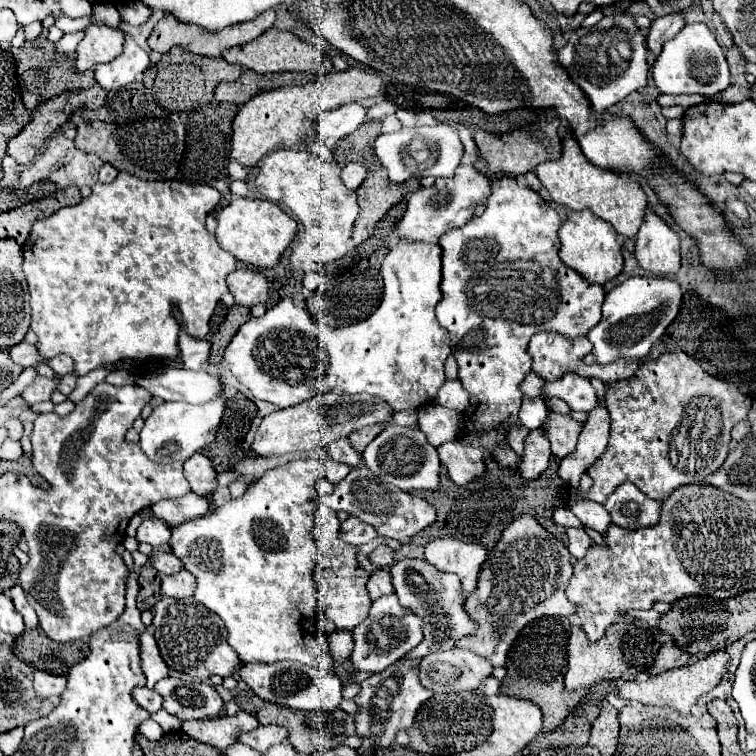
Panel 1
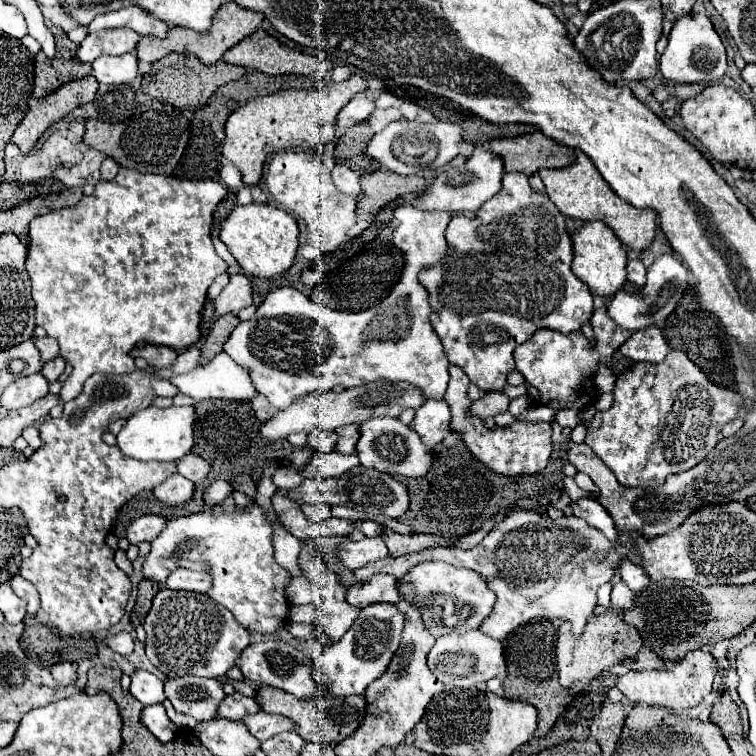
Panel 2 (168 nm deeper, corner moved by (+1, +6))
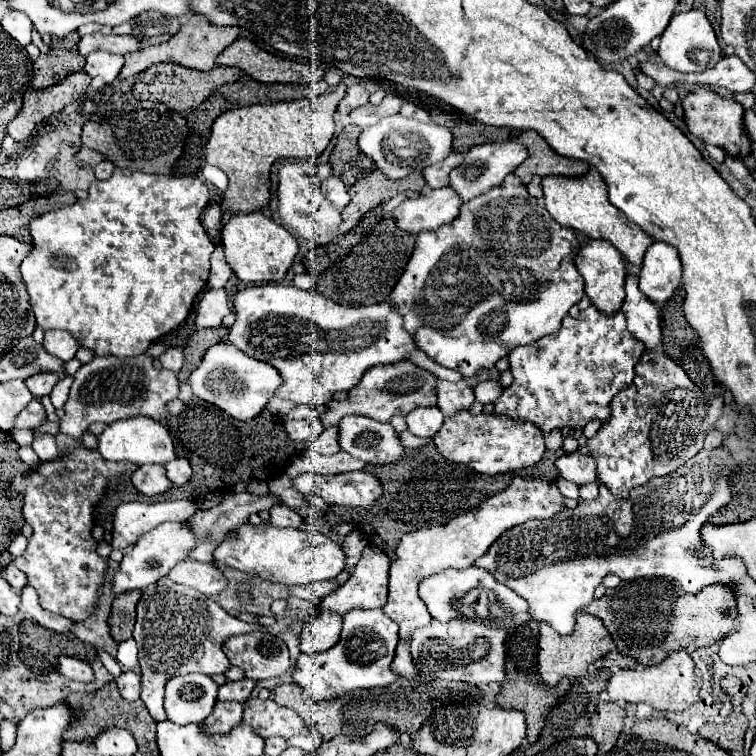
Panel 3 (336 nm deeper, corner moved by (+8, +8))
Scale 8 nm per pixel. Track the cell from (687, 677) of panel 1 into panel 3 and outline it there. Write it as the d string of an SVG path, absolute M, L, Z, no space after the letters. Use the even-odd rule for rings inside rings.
M686 650L672 652L664 662L642 670L618 670L608 680L608 694L614 702L646 702L656 710L684 710L692 706L700 692L700 672Z

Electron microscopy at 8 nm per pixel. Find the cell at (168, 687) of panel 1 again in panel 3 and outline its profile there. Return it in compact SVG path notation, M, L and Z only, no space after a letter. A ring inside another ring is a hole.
M206 674L176 676L166 684L164 708L172 722L204 722L216 704L218 684Z

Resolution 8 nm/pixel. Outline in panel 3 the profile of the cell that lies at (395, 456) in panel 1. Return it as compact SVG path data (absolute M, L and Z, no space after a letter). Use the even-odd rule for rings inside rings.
M344 416L338 434L342 450L366 464L396 464L404 456L402 440L388 422Z

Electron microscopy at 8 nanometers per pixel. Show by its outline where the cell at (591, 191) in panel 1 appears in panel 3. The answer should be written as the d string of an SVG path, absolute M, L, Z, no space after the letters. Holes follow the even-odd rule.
M592 166L586 170L586 174L582 176L574 176L574 178L566 178L566 176L544 176L542 178L542 190L544 190L544 204L546 210L552 214L552 218L562 224L562 226L570 226L574 230L584 232L590 238L602 238L612 242L620 254L624 254L624 258L634 264L640 266L644 260L644 254L648 250L648 246L654 242L642 228L638 228L636 224L628 222L626 216L610 204L608 200L608 190L606 184L600 176L598 170L594 170Z

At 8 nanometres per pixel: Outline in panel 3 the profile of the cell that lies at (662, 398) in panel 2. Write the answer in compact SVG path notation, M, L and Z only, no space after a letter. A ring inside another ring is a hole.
M644 352L640 362L636 364L636 378L630 386L622 388L610 402L610 420L602 424L602 428L596 432L594 438L586 442L586 448L590 456L596 460L598 476L608 486L608 490L614 496L626 498L626 494L646 484L654 476L666 476L674 472L678 466L688 462L694 454L698 454L704 446L704 438L708 430L714 426L714 422L724 412L724 398L712 396L704 390L700 390L684 372L680 364L676 364L672 358L668 358L664 352Z

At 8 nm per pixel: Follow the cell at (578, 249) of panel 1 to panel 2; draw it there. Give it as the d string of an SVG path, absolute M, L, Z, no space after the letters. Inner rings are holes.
M585 222L573 234L573 252L575 258L571 268L595 296L613 296L615 292L623 290L623 286L627 284L627 254L619 238L613 234L613 230L609 230L609 226L605 226L603 222Z

